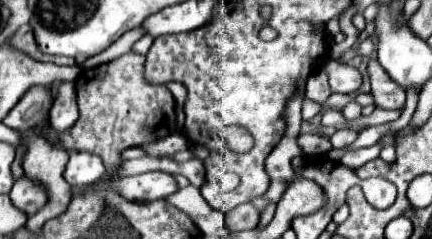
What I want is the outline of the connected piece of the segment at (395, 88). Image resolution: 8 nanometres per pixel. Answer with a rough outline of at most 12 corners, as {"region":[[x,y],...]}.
{"region":[[378,60],[368,62],[378,108],[404,108],[404,88],[390,80]]}

